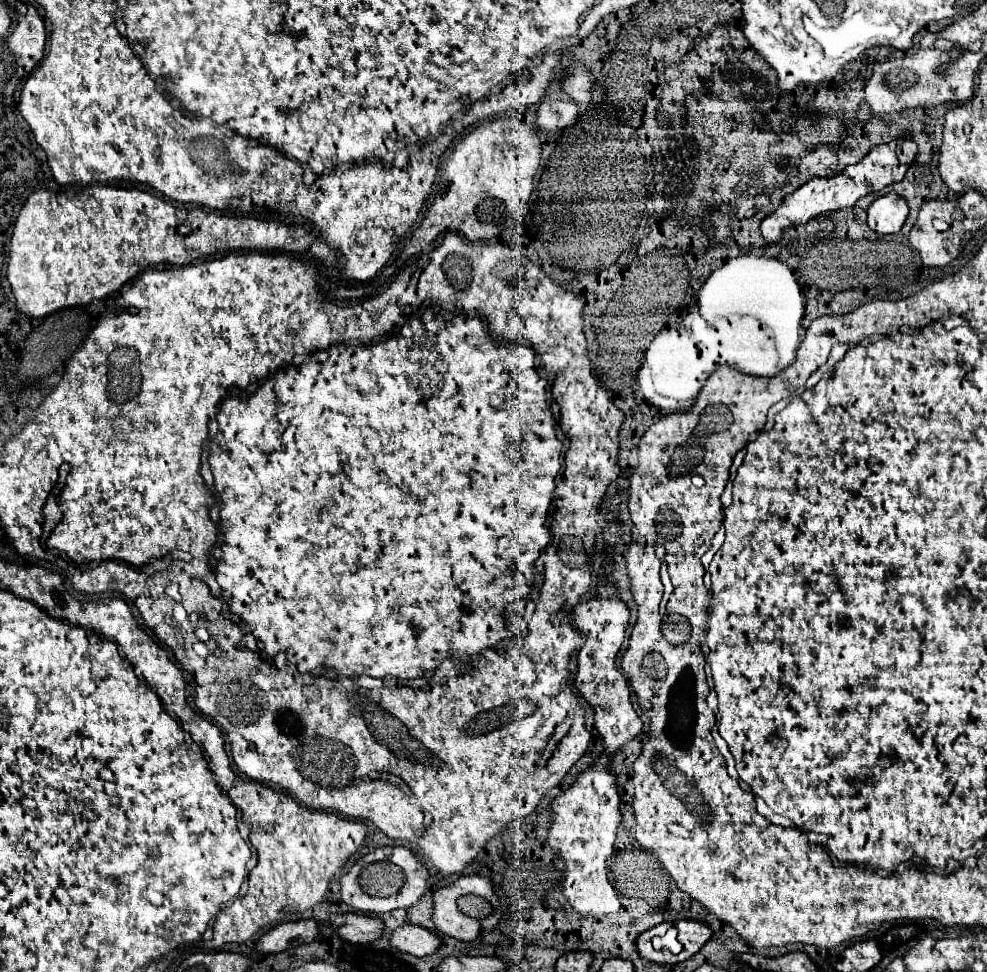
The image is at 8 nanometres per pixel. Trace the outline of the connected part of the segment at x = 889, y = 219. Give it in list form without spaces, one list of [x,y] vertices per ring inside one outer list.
[[[890,192],[876,198],[868,208],[868,226],[878,234],[896,234],[908,218],[908,204],[902,196]]]

